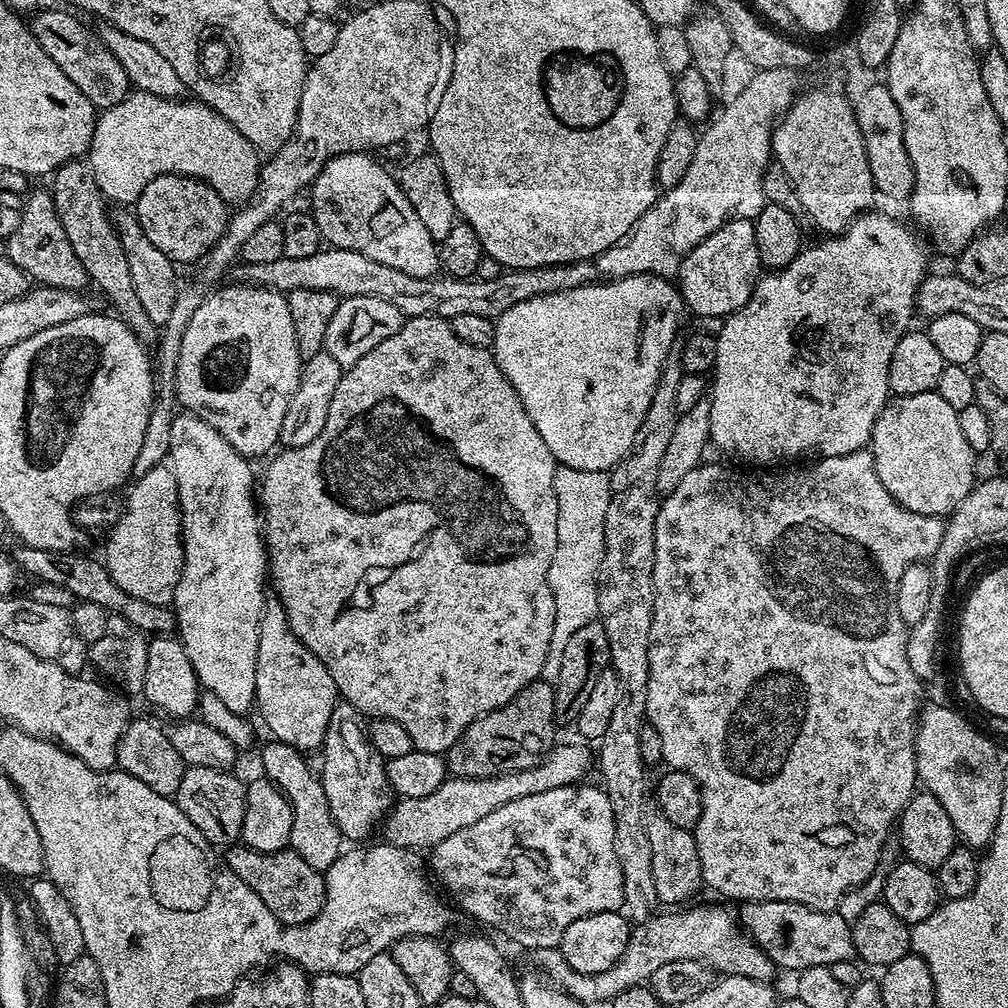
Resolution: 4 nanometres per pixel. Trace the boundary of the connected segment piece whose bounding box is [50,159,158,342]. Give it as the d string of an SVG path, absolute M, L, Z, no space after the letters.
M83 159L71 160L69 164L57 168L51 180L50 191L58 210L58 218L62 222L62 230L66 230L66 239L70 241L74 254L78 254L78 262L82 262L94 288L96 284L95 291L106 298L111 311L141 340L155 341L158 326L150 322L150 314L146 314L142 302L138 302L134 278L130 278L130 262L126 262L126 250L110 212L108 216L109 205L100 192L98 182L94 182L90 166Z

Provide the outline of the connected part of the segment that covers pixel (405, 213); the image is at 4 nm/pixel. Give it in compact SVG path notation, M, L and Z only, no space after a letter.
M347 152L328 160L310 185L310 211L318 222L321 237L331 247L354 250L394 266L413 278L430 278L441 271L438 242L414 214L397 177L391 176L368 152Z

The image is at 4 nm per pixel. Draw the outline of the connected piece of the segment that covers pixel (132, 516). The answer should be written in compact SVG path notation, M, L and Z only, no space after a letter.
M168 466L152 468L138 476L135 477L136 485L134 480L127 489L128 505L120 516L120 537L109 538L102 559L110 578L114 578L126 594L134 594L134 598L142 598L142 602L171 605L184 569L178 482Z

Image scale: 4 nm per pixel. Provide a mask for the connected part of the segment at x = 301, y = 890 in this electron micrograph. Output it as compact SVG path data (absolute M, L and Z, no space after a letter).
M243 846L229 847L227 852L226 863L230 870L234 870L234 874L238 874L238 878L242 878L242 882L246 882L262 902L266 902L270 914L274 914L281 925L309 924L324 908L328 889L325 873L314 870L314 866L309 866L296 852L259 852Z

